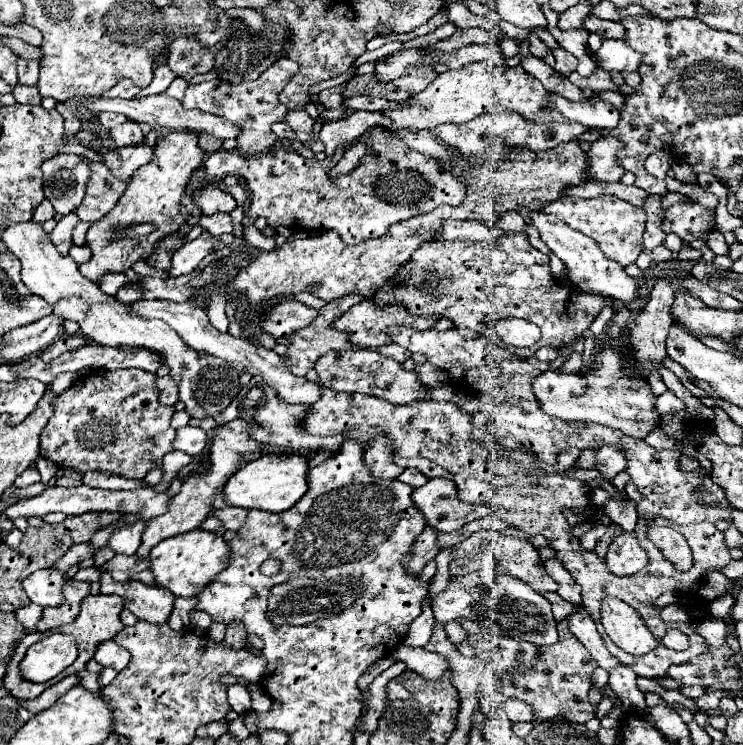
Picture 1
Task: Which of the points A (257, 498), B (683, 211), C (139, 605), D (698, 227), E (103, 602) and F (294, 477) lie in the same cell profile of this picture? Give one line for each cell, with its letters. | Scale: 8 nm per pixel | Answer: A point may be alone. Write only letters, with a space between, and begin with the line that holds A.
A F
B D
C
E

